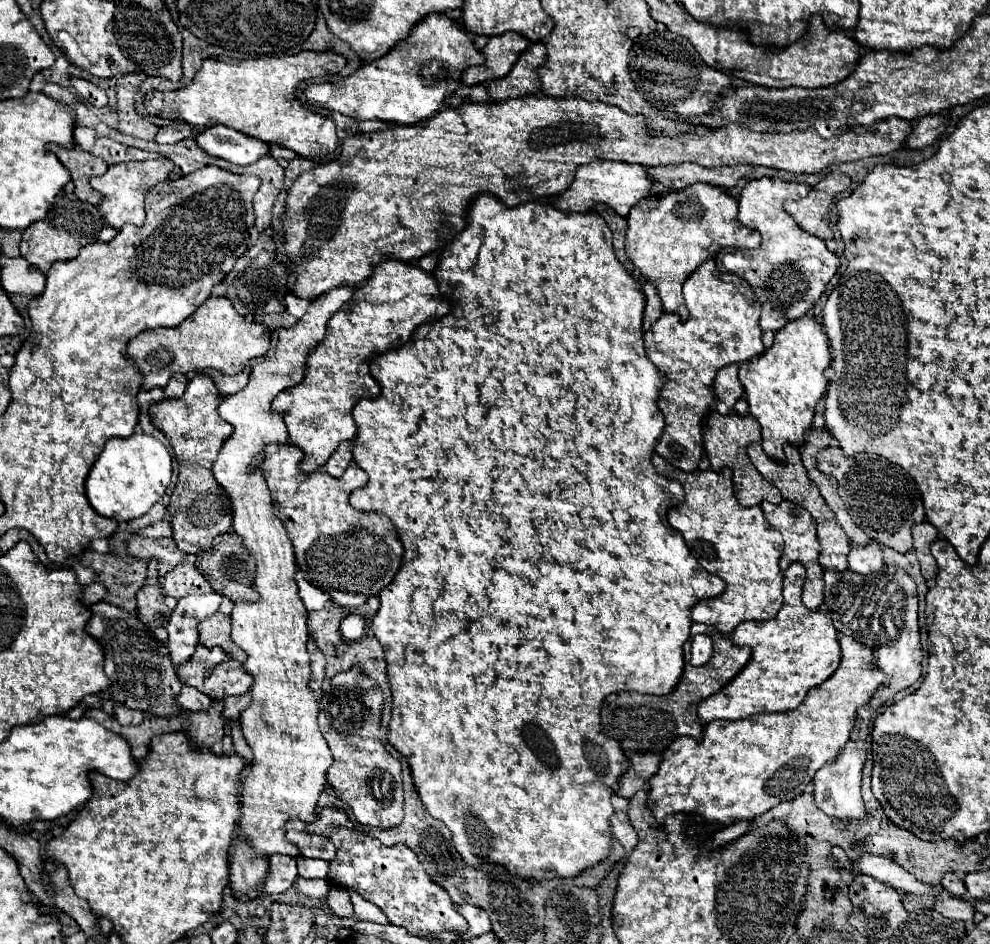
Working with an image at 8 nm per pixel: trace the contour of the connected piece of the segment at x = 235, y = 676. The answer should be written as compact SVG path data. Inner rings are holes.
M237 661L219 663L203 683L203 693L213 699L225 699L229 695L243 695L251 687L251 677Z

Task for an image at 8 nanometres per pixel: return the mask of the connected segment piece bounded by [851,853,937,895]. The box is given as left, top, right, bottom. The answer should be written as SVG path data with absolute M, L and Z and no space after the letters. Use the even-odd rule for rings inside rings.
M863 853L855 861L851 861L851 869L871 875L877 881L891 885L893 889L899 889L905 893L915 893L915 895L927 895L929 891L937 893L935 885L919 883L919 879L915 875L911 875L907 869L903 869L901 865L897 865L895 861L891 861L889 857L883 857L883 855Z

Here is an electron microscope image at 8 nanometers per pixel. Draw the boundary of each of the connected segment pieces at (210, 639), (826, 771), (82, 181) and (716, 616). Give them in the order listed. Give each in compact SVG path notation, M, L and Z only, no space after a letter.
M221 611L199 623L199 643L205 647L223 647L229 659L237 659L241 663L247 659L243 649L231 641L231 619Z
M868 704L860 707L857 714L857 717L859 717L857 727L853 729L851 741L843 747L843 753L837 757L835 763L819 769L815 779L813 779L813 785L815 785L813 797L815 797L817 807L825 815L829 815L833 819L839 819L839 821L863 821L863 817L867 817L865 803L863 803L863 797L861 797L861 773L863 773L863 767L865 767L865 759L867 759L865 739L867 739L867 731L869 731L869 725L871 724L869 721L872 721L872 718L874 719L876 716L876 710Z
M49 145L49 149L59 157L59 161L67 167L71 173L71 179L75 183L75 193L81 201L87 201L91 205L97 205L101 201L101 195L89 185L89 177L103 175L109 167L101 157L95 157L87 151L83 151L79 145L73 149L65 149L59 145Z
M723 469L721 473L715 473L715 471L683 473L681 471L681 473L677 473L675 479L683 485L685 499L681 505L677 505L675 509L669 511L667 519L669 519L671 527L675 527L683 535L691 555L703 565L703 569L721 577L727 583L727 589L723 595L719 595L715 599L699 601L691 609L691 619L697 623L707 623L707 625L715 627L719 633L729 635L729 631L733 631L743 621L765 621L765 619L775 617L781 609L781 603L783 603L783 595L781 595L783 573L779 569L779 557L783 555L781 533L767 525L761 507L747 509L747 507L739 505L739 501L733 495L731 469Z

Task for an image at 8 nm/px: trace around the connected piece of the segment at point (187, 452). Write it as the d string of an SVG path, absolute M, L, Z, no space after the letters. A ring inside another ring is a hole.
M197 375L189 381L183 397L163 399L149 407L151 423L169 439L179 463L177 485L167 505L173 539L181 551L193 555L209 549L211 541L219 533L231 531L231 503L211 473L211 465L215 463L223 441L233 431L233 427L217 413L217 397L219 393L213 379L207 375Z

